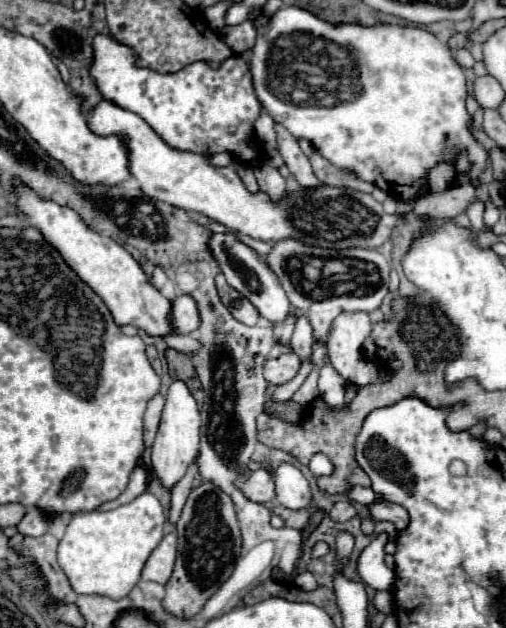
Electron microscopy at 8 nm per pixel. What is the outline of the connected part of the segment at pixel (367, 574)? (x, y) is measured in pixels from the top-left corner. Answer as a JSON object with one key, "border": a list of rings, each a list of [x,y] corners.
{"border":[[[384,533],[378,535],[376,539],[372,539],[372,543],[360,553],[356,571],[368,587],[390,591],[392,581],[394,581],[394,571],[390,567],[386,567],[386,563],[384,563],[386,541],[388,541],[388,535],[384,535]]]}

